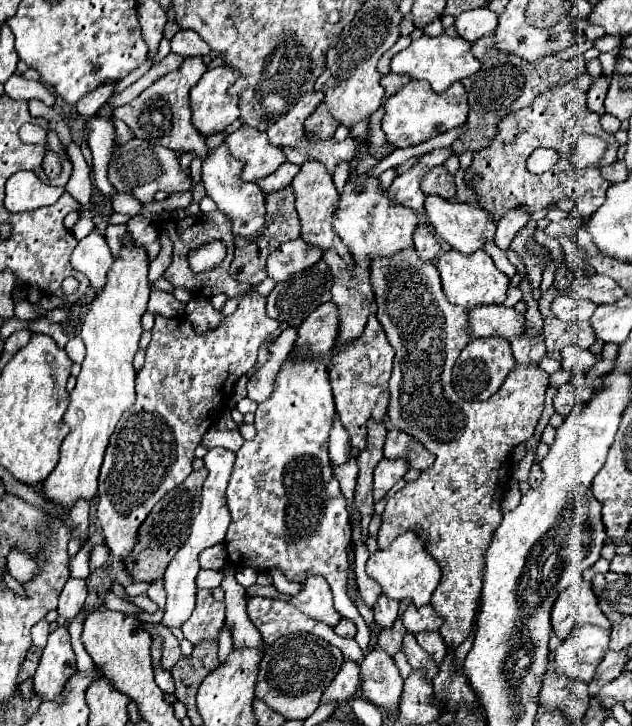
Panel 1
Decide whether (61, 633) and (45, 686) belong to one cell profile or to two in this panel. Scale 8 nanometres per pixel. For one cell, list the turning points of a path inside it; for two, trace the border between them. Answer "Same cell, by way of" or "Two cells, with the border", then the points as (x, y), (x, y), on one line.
Same cell, by way of (54, 642), (45, 679)

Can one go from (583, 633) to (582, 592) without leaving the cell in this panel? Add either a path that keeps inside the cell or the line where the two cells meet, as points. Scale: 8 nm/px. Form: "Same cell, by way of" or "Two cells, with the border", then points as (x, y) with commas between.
Two cells, with the border (558, 641), (567, 638), (572, 628), (579, 623), (595, 624), (596, 626), (611, 630)

